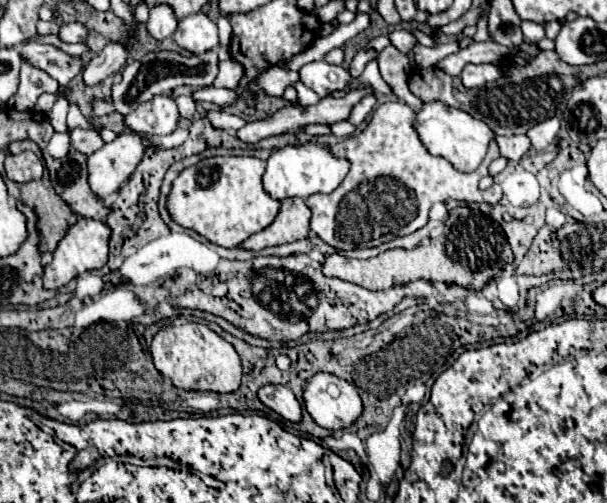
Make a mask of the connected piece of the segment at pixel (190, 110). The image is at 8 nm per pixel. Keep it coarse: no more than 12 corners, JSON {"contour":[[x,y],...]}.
{"contour":[[177,96],[179,112],[183,118],[197,114],[193,98]]}

